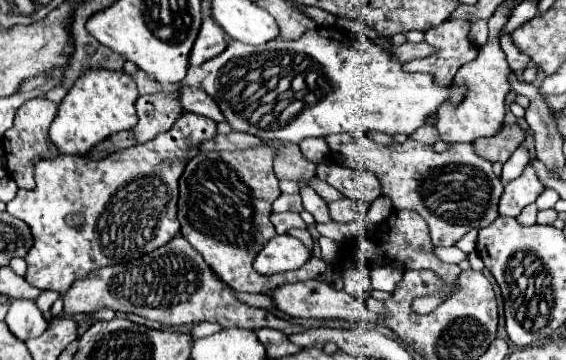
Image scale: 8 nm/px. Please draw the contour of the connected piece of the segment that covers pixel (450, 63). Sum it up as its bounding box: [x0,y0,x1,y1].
[404,19,478,85]

